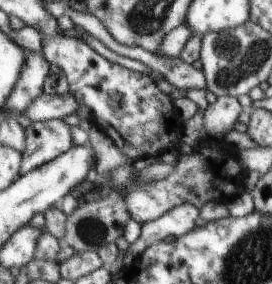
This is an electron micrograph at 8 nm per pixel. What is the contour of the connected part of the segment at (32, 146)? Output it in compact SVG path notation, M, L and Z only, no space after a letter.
M64 119L33 122L27 128L27 134L28 149L24 154L23 174L60 157L75 146L73 128Z

